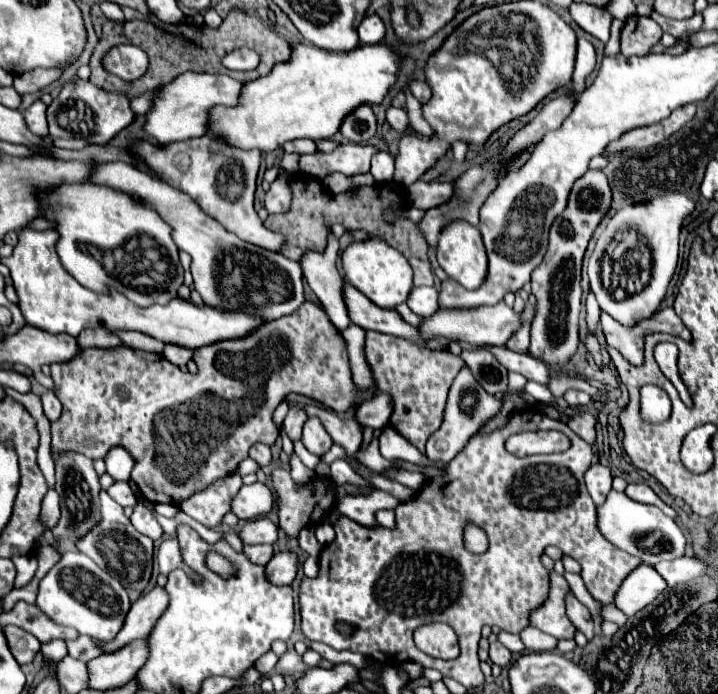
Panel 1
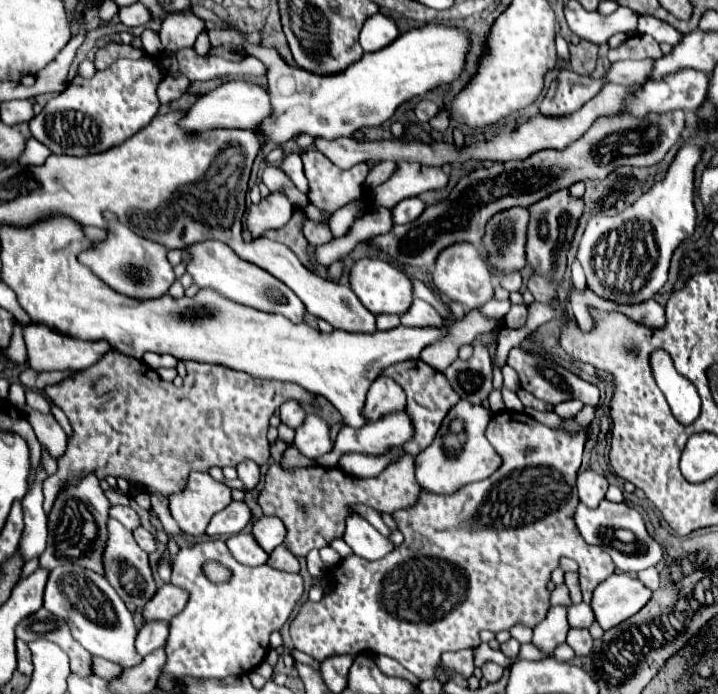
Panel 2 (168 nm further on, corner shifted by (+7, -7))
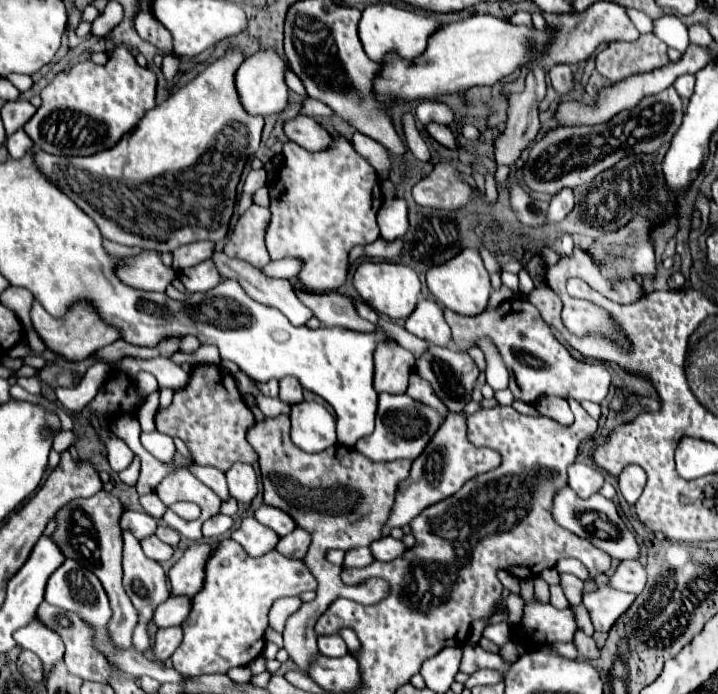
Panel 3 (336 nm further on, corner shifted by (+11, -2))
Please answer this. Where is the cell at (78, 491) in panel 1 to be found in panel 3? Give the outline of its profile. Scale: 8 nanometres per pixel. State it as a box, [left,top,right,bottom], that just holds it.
[51,490,137,648]

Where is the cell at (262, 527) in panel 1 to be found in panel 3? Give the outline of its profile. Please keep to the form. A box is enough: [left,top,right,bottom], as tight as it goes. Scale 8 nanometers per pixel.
[255,504,295,536]

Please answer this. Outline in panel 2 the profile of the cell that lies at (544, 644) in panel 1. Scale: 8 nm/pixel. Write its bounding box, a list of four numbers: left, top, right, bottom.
[511,623,531,643]

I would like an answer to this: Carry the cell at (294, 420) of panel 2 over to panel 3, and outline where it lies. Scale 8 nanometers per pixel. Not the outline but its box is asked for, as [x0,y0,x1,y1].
[279,378,303,406]

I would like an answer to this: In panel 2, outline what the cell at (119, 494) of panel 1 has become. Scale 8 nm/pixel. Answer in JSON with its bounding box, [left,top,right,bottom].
[111,505,141,531]

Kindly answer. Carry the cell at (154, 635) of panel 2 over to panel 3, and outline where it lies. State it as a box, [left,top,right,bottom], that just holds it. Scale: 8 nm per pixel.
[153,598,191,630]

